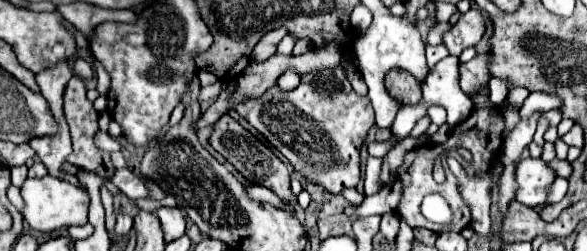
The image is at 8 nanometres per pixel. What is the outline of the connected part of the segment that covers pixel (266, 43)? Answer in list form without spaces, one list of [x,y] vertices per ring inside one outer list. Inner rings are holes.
[[[284,26],[277,28],[274,32],[268,32],[254,48],[252,52],[252,60],[256,62],[262,62],[262,60],[268,60],[270,56],[276,54],[276,46],[278,42],[288,33],[287,29]]]

